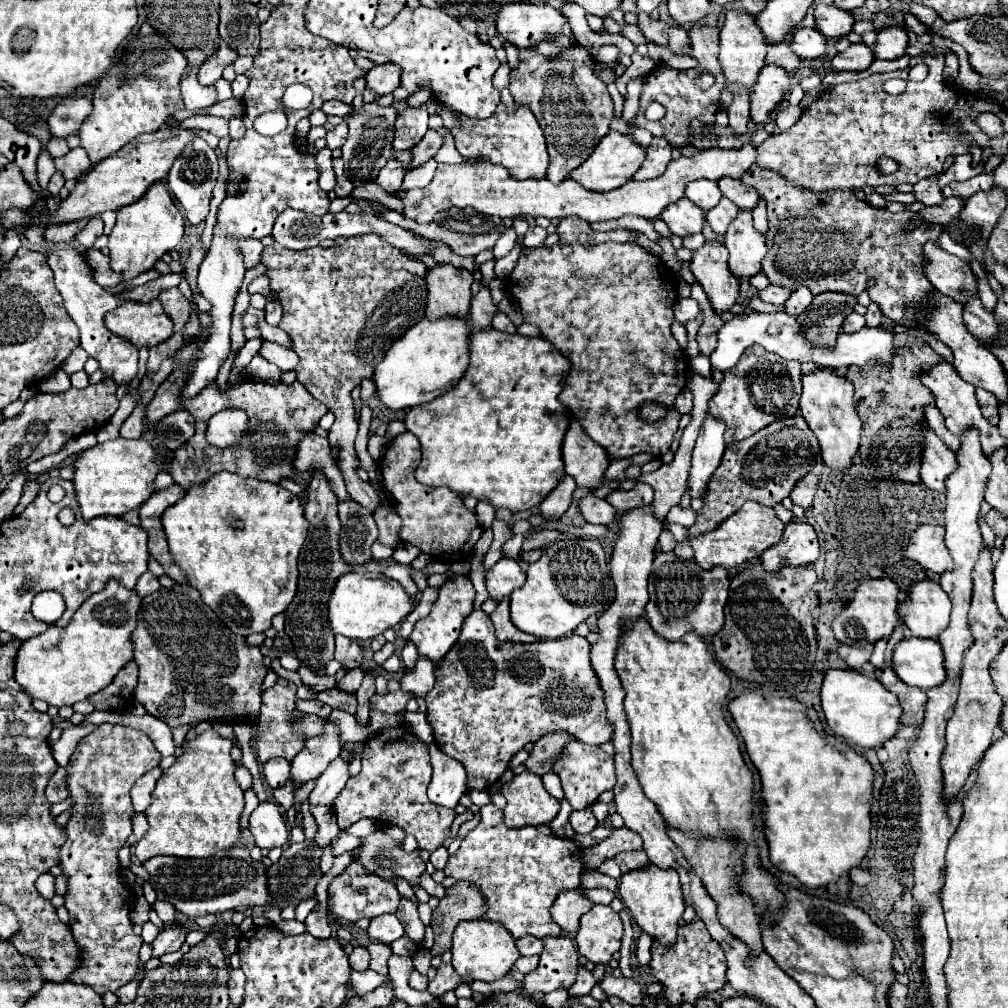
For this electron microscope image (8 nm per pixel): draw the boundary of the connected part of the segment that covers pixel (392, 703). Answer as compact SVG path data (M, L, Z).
M390 680L388 686L390 686L390 692L386 696L378 696L378 694L372 696L372 706L382 712L388 712L388 714L402 714L406 710L406 702L412 698L412 694L402 692L398 680Z

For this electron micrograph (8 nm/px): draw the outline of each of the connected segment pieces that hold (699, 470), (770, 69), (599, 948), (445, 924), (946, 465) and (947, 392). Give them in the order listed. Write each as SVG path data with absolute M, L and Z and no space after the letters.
M706 414L698 440L696 440L696 448L692 454L692 470L690 470L690 494L692 498L702 498L706 492L706 484L710 480L710 476L714 474L714 470L720 466L722 454L724 454L724 424L722 420L716 420L714 416Z
M766 64L760 70L756 88L750 92L750 116L756 124L768 122L776 106L790 92L790 76L778 64Z
M594 904L594 908L580 918L576 934L578 952L594 964L608 964L612 954L622 946L622 934L620 916L610 906Z
M456 882L446 890L446 898L440 900L438 908L432 912L432 930L436 934L436 942L432 946L432 954L444 954L450 950L452 932L462 920L478 920L484 918L488 904L472 882Z
M926 424L922 428L922 464L920 464L920 478L922 482L936 492L944 492L944 480L948 474L956 470L956 454L936 436L932 434Z
M940 360L940 362L936 362L934 366L930 366L928 370L922 370L920 376L922 376L924 386L928 386L928 390L934 394L936 406L938 406L938 410L942 412L942 416L944 416L944 420L946 420L946 428L948 428L952 434L960 436L966 428L972 428L972 426L974 426L974 428L980 432L980 442L982 442L982 450L984 450L986 456L988 456L990 452L998 450L1000 446L1004 446L1006 440L1000 436L998 428L992 426L992 424L982 416L980 406L978 406L978 400L976 400L974 386L968 384L966 380L962 380L950 362Z

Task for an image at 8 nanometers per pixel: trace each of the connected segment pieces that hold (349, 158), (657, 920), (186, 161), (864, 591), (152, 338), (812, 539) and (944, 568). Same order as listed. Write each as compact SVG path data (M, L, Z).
M376 102L362 104L358 112L346 118L348 122L348 138L342 146L342 160L346 176L352 180L354 186L366 186L368 182L374 182L380 168L392 158L392 140L394 140L394 120L398 112L394 106L378 106Z
M650 864L648 868L624 874L620 878L618 890L624 906L630 910L630 916L634 918L634 922L640 926L642 932L646 932L652 940L658 940L664 946L676 944L678 920L682 918L686 904L680 892L678 874L674 870L660 870Z
M202 138L192 140L192 144L188 144L188 148L184 148L184 152L178 156L178 160L168 170L166 184L168 184L170 192L176 196L176 200L180 202L180 206L184 208L184 214L186 214L190 224L200 224L206 220L216 178L218 178L216 154Z
M878 578L878 580L864 580L856 592L850 604L834 618L832 630L840 644L848 646L866 646L874 644L880 638L886 638L892 634L892 630L898 624L898 586L890 578Z
M160 300L148 304L122 302L116 310L106 314L106 326L114 334L130 340L136 348L154 348L174 332L174 324L164 312Z
M792 522L786 526L782 542L774 548L768 548L760 562L768 572L778 572L782 566L802 566L816 562L820 554L820 546L816 540L816 532L810 524Z
M920 526L912 532L910 544L906 548L906 556L918 562L924 570L934 574L944 574L954 568L952 556L944 544L944 528L942 526Z

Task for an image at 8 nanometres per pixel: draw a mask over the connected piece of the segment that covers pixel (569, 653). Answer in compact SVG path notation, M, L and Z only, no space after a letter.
M474 610L462 626L462 634L444 660L436 666L436 684L428 692L426 718L432 726L440 750L464 764L468 788L488 790L508 770L508 762L528 742L544 734L568 732L586 744L604 744L612 738L612 724L604 716L604 690L590 664L590 644L586 638L570 634L558 640L540 640L534 644L500 642L486 612Z

